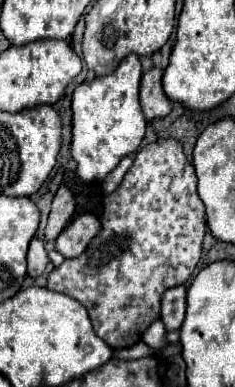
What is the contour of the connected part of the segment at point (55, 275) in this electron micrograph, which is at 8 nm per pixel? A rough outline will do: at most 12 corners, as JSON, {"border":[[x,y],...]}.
{"border":[[181,142],[143,146],[47,288],[119,350],[207,232]]}

